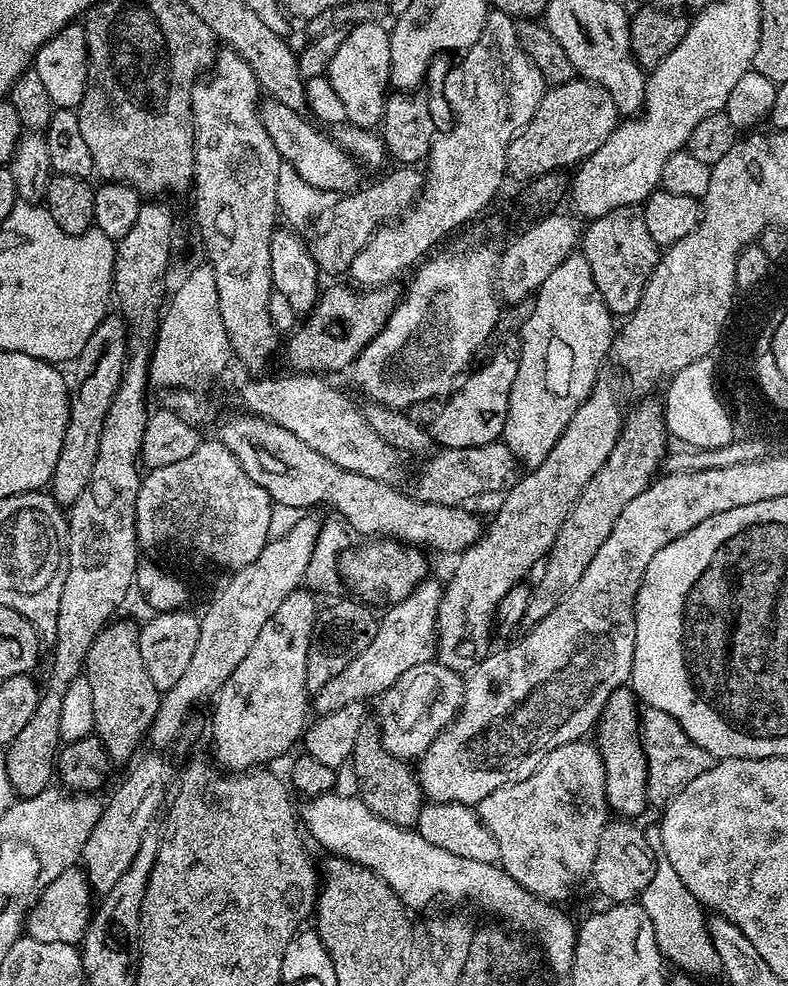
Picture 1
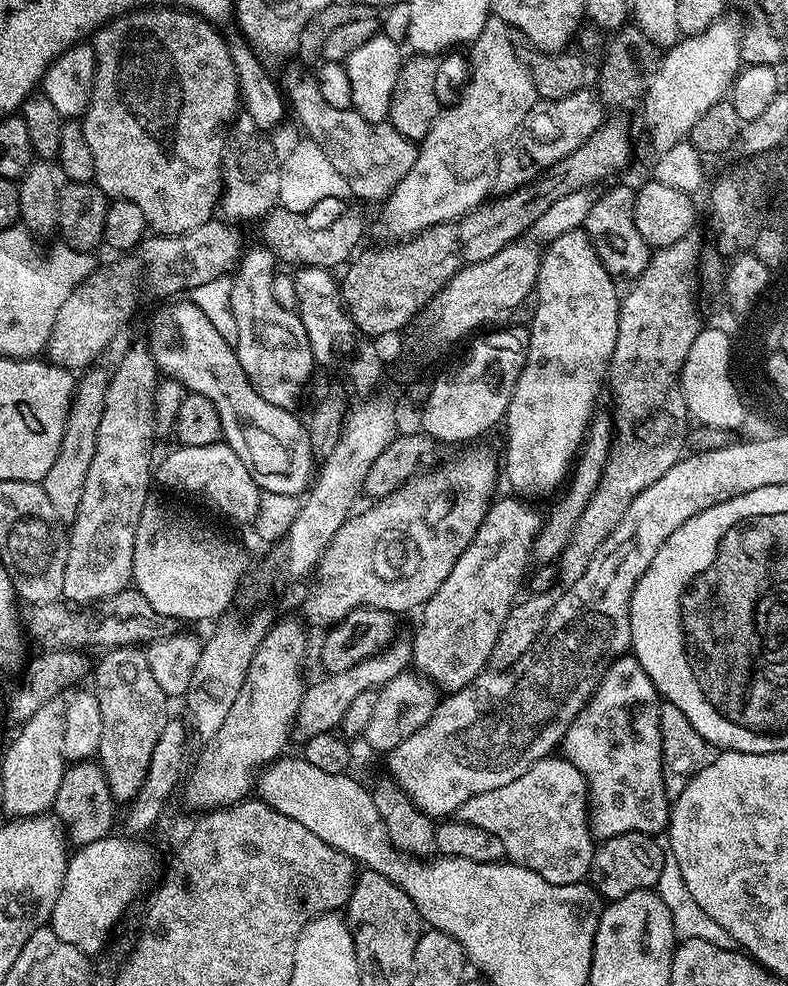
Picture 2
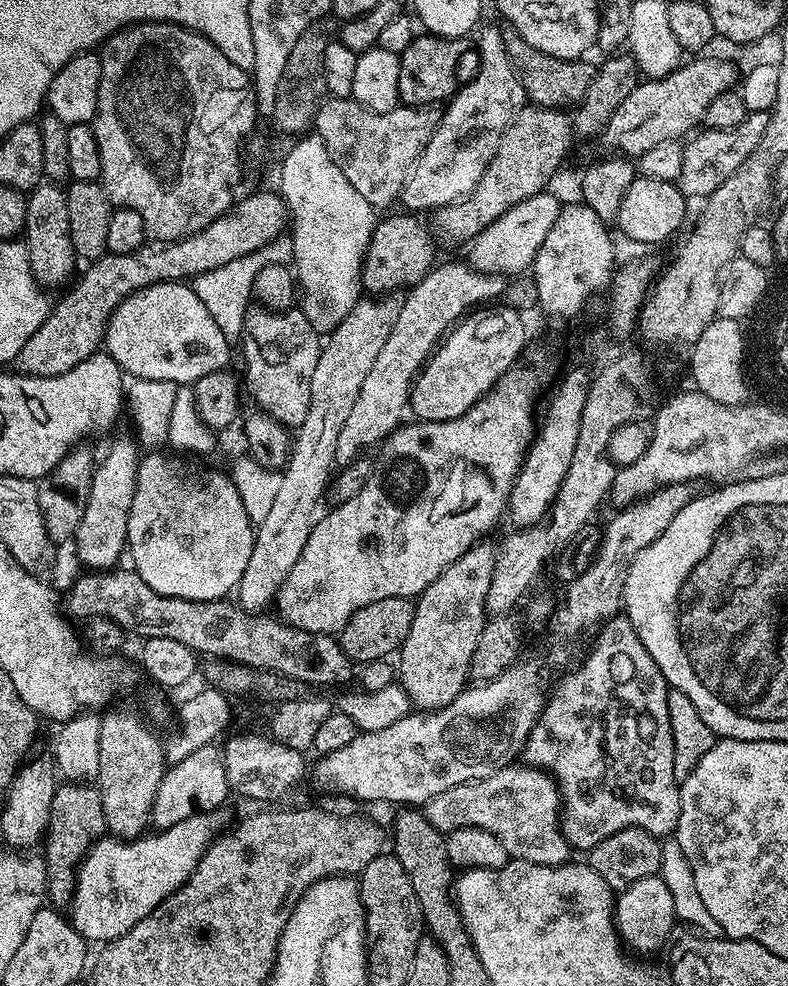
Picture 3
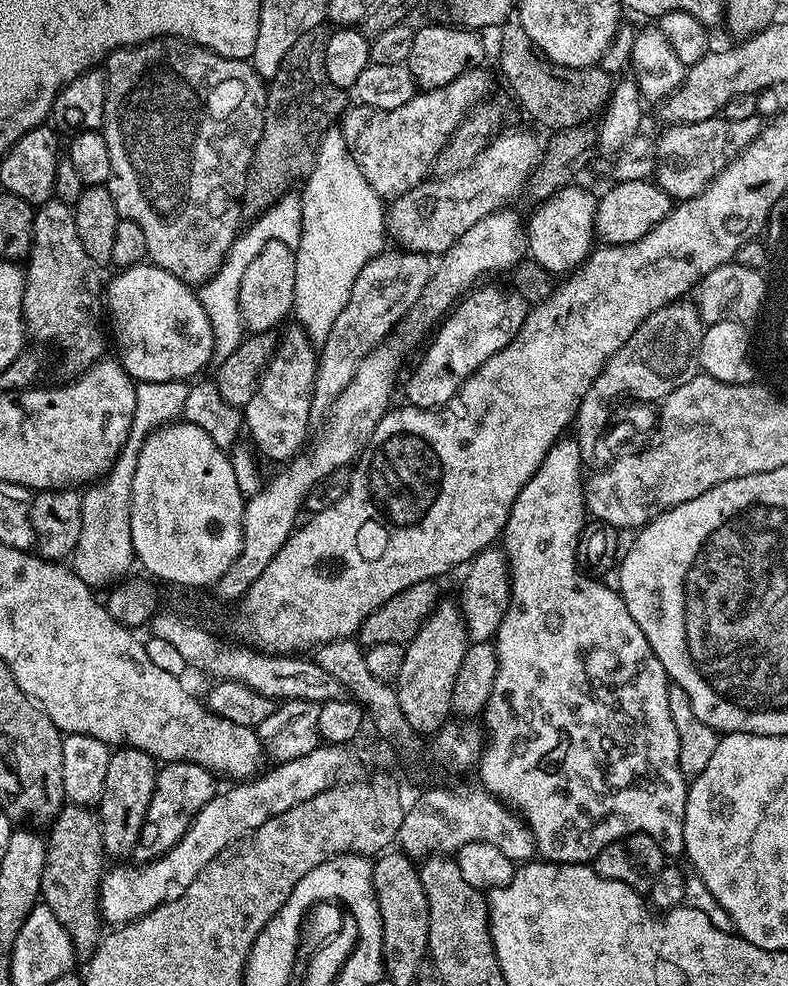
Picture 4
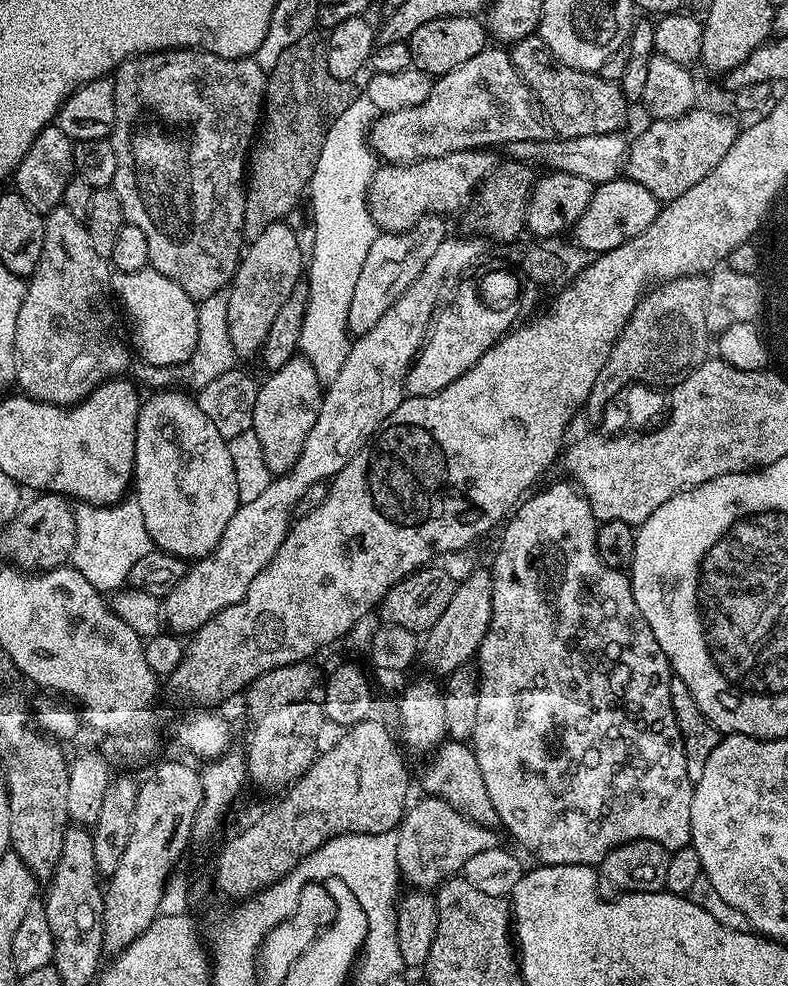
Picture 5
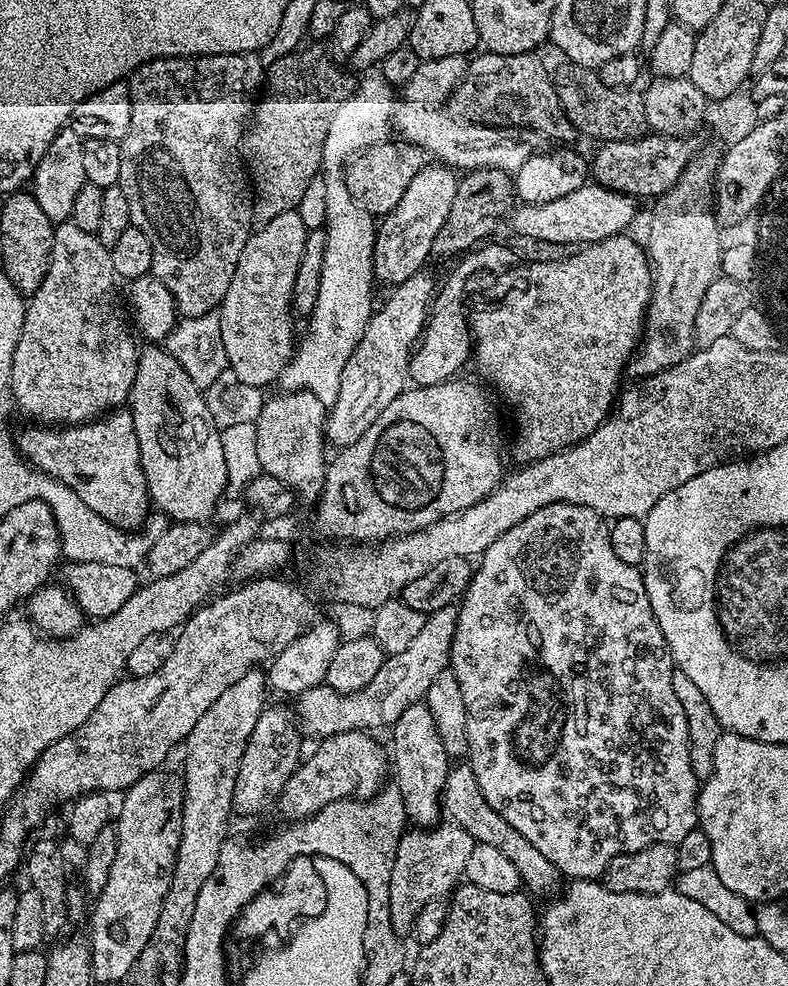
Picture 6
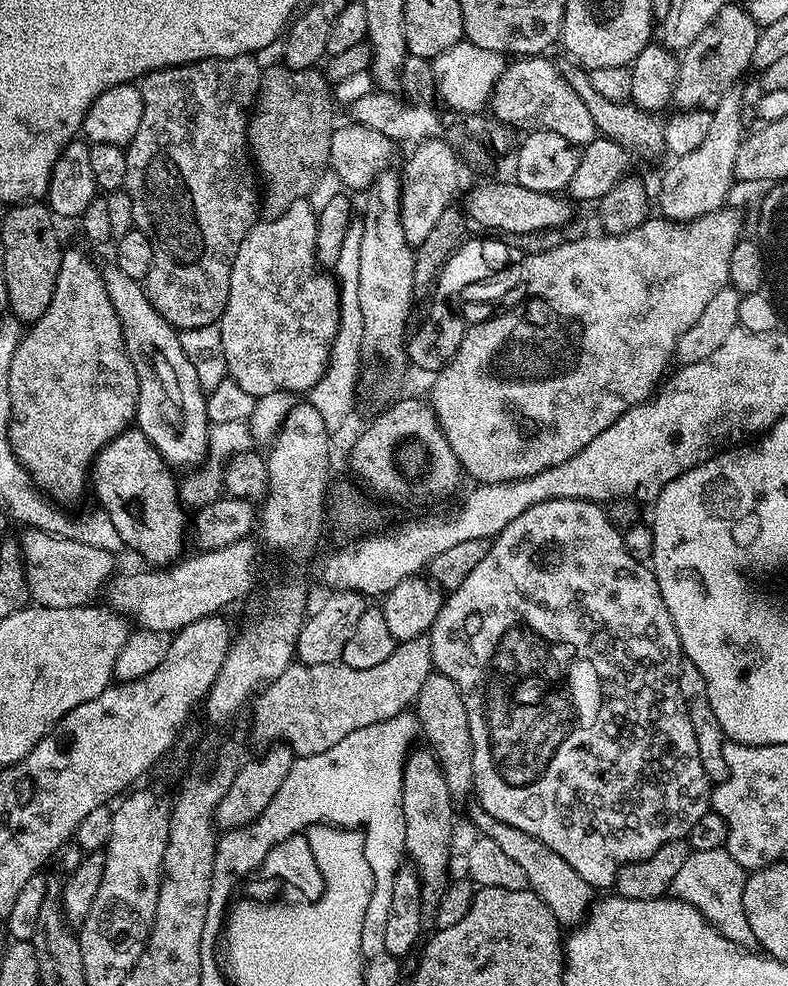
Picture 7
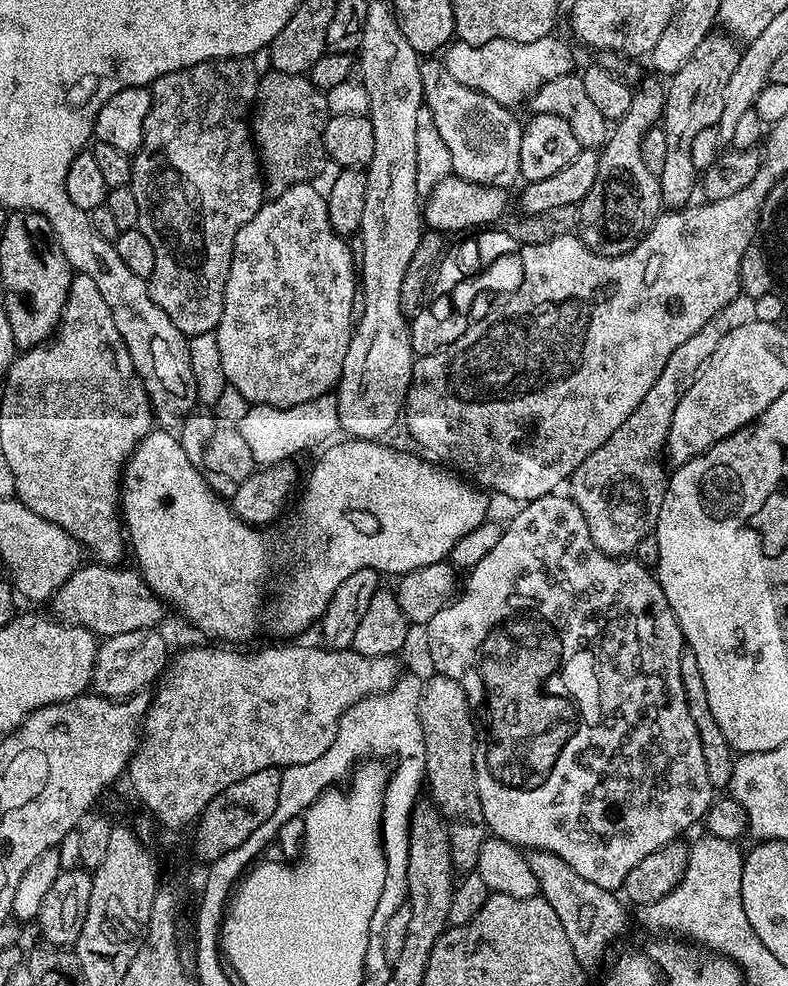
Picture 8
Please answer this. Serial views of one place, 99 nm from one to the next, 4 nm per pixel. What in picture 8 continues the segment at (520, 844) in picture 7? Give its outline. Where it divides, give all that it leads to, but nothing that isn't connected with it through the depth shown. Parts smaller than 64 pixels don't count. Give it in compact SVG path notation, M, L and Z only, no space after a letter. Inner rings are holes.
M532 850L527 853L527 857L534 878L538 878L539 896L550 902L554 914L558 914L580 965L585 970L592 970L603 958L604 951L623 934L624 927L628 924L628 916L620 905L621 897L616 892L594 886L594 882L582 878L582 874L577 874L568 863L562 862L558 854Z

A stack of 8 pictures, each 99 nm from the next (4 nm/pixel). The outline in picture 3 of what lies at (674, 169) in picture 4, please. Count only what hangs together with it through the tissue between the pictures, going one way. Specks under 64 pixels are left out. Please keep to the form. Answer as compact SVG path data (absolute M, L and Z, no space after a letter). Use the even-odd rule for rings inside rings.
M749 112L745 120L734 126L734 130L704 128L697 131L684 144L682 154L682 174L678 183L685 197L706 198L711 192L718 190L718 186L722 186L722 182L726 182L726 178L730 178L730 174L734 174L734 170L738 170L738 166L742 166L742 162L750 158L750 154L754 154L754 146L762 142L762 134L766 134L767 125L768 112Z

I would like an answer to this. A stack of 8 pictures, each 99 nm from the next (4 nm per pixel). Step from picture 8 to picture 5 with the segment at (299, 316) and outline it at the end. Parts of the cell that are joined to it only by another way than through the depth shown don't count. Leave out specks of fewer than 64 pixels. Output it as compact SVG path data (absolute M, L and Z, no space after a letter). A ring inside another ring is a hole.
M288 222L271 224L243 249L240 264L232 276L228 293L228 325L230 342L237 357L252 356L263 349L266 334L282 310L282 302L290 298L290 290L301 283L306 268L305 253L300 253L300 240Z

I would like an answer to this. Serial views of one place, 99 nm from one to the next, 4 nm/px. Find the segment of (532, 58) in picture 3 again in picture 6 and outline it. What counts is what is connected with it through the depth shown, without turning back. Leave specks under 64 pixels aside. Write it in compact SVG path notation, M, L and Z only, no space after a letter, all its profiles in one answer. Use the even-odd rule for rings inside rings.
M545 42L538 49L538 59L566 118L575 126L581 137L593 136L596 142L606 140L639 140L649 131L646 122L644 97L639 91L631 88L615 88L602 82L599 71L574 62L562 50L562 46Z

